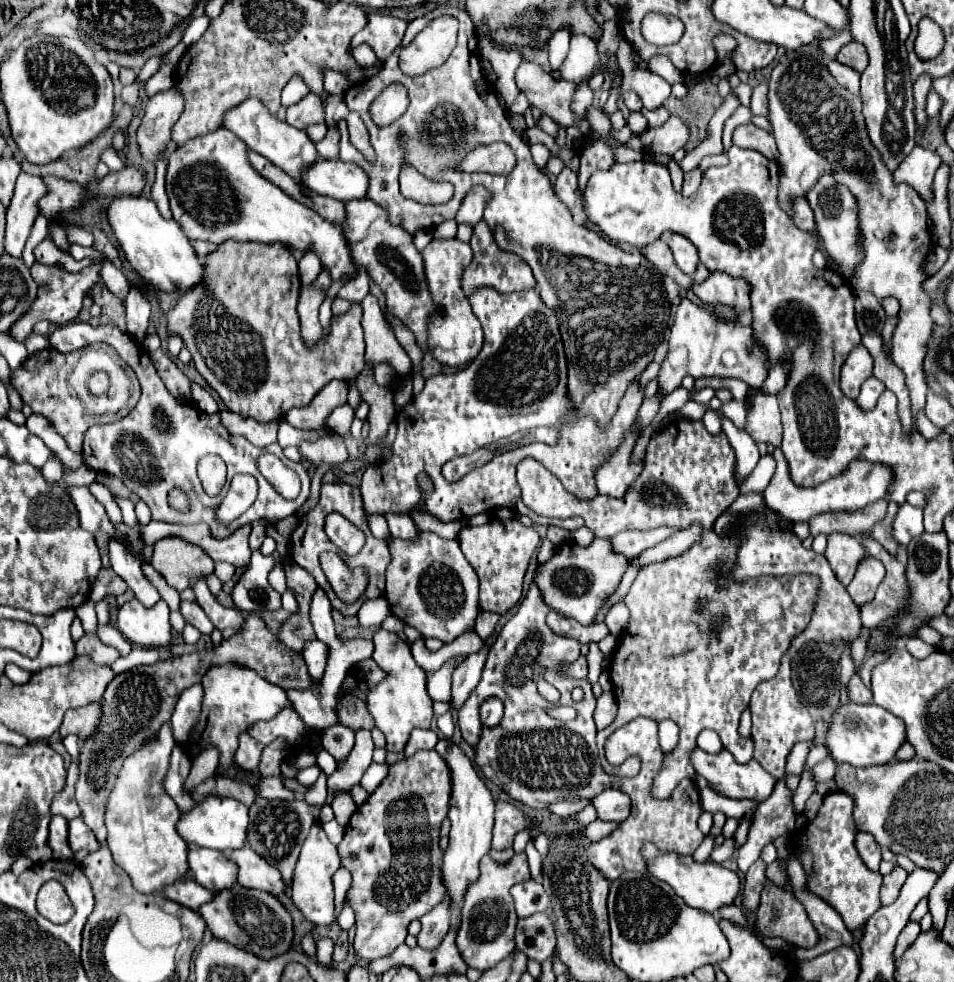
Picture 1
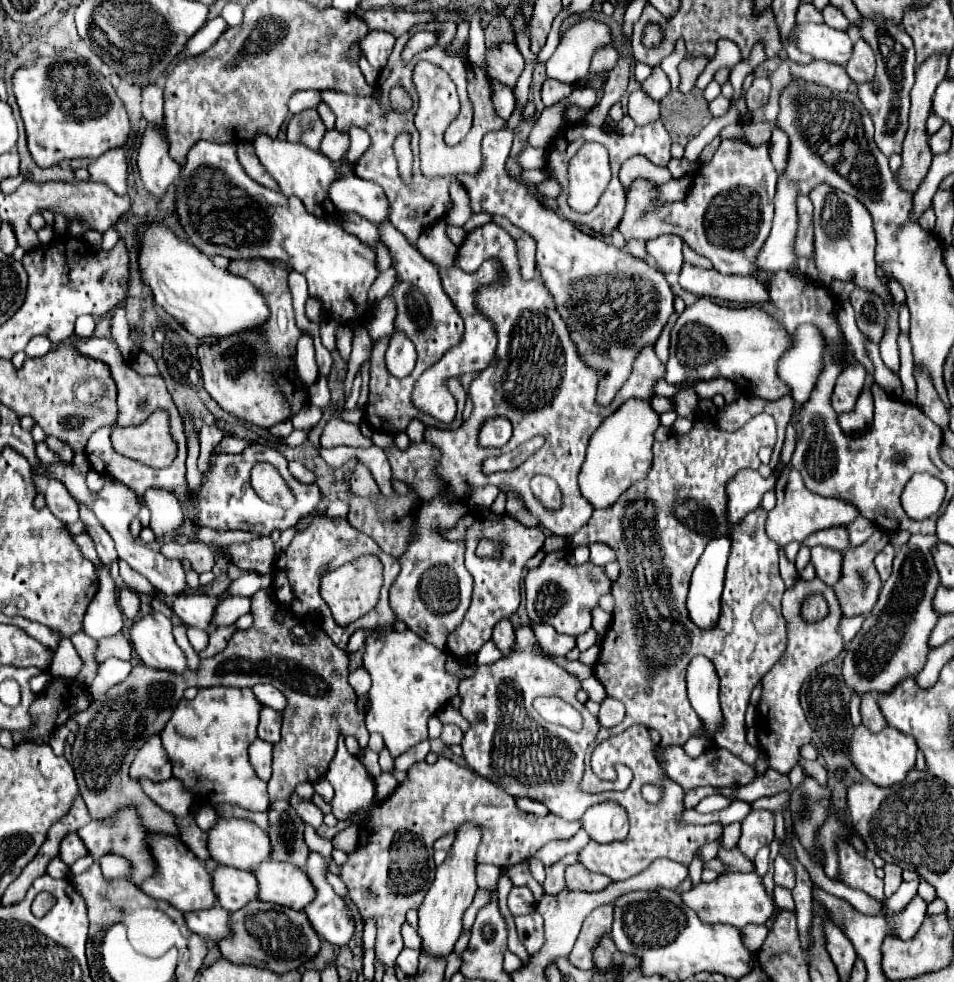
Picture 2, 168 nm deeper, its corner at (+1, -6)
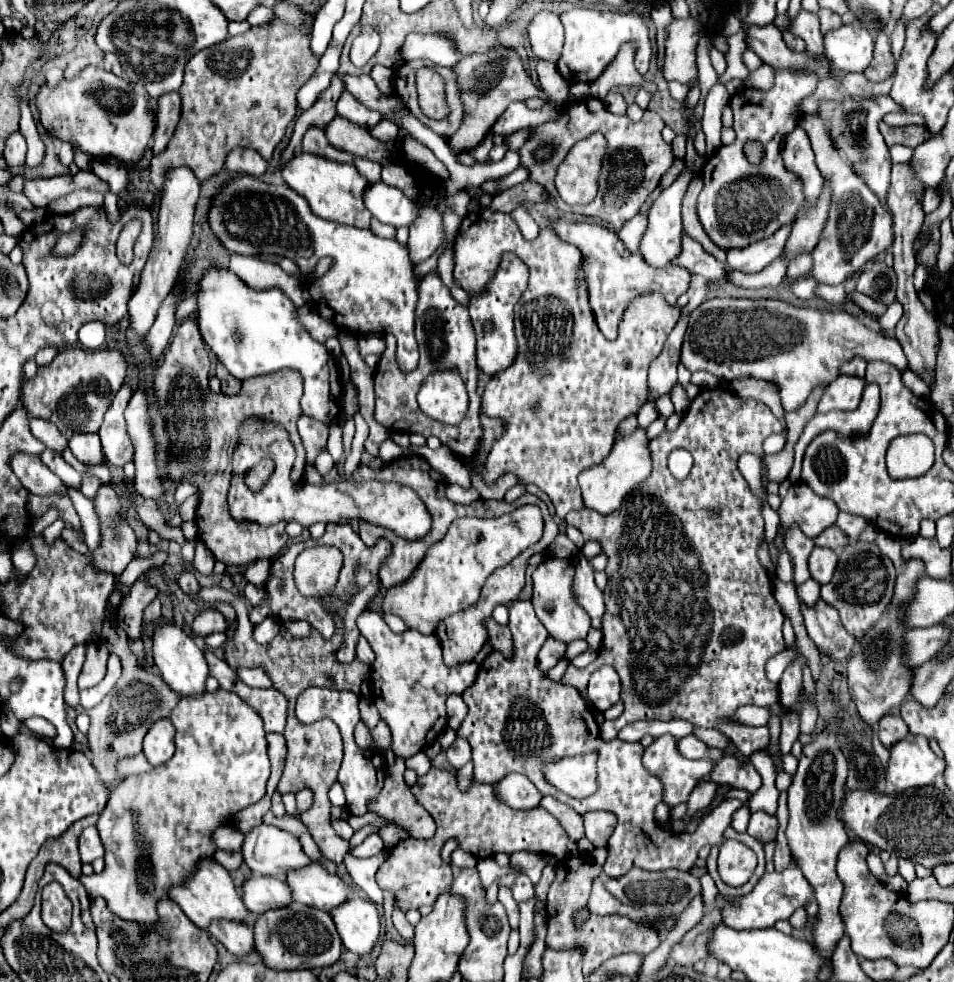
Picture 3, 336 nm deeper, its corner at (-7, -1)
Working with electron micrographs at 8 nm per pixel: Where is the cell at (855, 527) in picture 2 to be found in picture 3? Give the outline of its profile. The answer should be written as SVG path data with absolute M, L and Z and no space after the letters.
M840 512L838 514L838 520L836 520L836 526L840 526L848 534L850 540L858 540L860 534L866 530L868 522L862 516L848 514L848 512Z

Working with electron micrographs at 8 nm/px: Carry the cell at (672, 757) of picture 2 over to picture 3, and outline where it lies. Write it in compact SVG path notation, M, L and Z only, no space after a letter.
M670 734L658 736L644 750L644 766L666 784L664 802L676 806L686 802L696 784L708 774L706 760L688 760L678 750L678 740Z

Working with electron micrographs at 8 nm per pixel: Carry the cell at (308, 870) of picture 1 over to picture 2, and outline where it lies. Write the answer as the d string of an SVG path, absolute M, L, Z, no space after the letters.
M310 853L306 863L306 873L316 887L316 899L304 909L312 927L322 939L336 947L344 947L354 937L356 921L342 897L334 893L324 873L328 871L326 859L318 853Z

